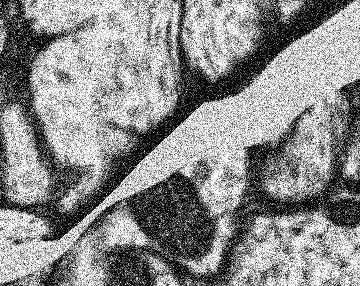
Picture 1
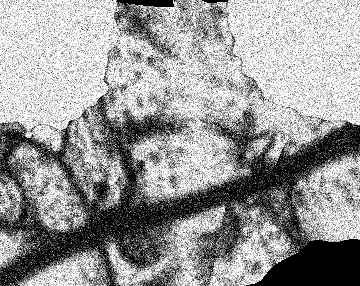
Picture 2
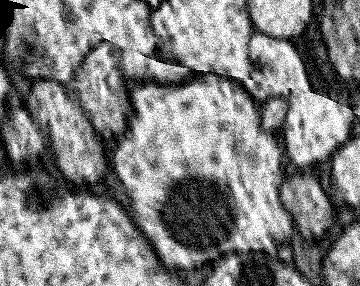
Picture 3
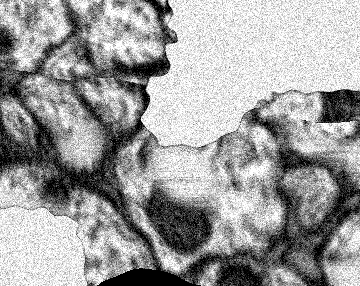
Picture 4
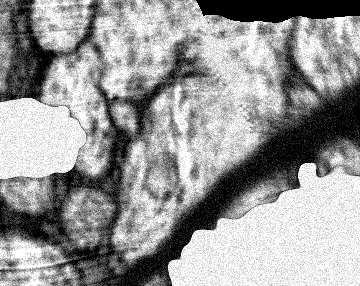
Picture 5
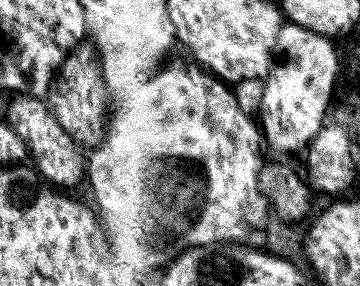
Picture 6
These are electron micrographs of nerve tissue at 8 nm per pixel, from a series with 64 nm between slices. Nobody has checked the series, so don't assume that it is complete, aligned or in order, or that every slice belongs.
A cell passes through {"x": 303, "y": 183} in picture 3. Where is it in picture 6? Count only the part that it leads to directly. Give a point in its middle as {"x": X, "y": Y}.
{"x": 281, "y": 184}

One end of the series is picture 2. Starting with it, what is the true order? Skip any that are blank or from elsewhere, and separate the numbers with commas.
2, 5, 4, 3, 6, 1

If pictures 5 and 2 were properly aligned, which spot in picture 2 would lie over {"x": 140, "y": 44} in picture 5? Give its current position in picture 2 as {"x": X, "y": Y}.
{"x": 238, "y": 89}

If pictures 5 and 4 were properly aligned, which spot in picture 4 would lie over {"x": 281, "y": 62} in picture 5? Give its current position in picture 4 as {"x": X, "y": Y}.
{"x": 86, "y": 31}

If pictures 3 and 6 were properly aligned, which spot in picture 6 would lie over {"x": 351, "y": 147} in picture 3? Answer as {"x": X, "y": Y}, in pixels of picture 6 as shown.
{"x": 323, "y": 139}

